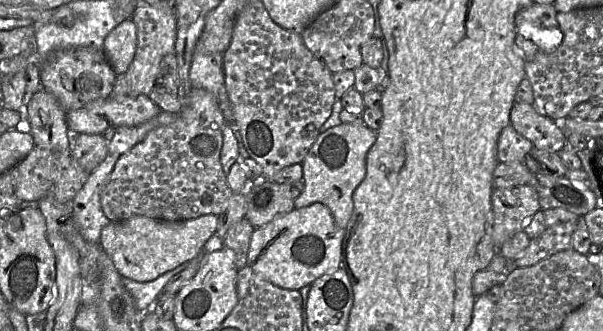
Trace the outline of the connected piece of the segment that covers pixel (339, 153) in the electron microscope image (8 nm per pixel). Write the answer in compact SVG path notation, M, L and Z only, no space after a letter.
M341 123L321 132L303 159L304 189L294 201L294 208L299 209L313 203L322 203L331 211L336 225L342 229L346 229L354 208L353 193L365 178L366 156L375 143L376 138L376 132L370 129L366 124Z

